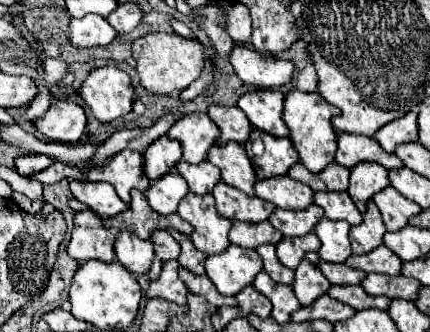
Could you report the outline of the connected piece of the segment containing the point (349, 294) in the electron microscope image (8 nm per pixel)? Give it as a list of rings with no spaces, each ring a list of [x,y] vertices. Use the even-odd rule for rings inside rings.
[[[331,286],[329,296],[343,304],[349,304],[355,310],[365,310],[365,308],[387,310],[391,304],[389,298],[373,298],[373,296],[365,294],[365,290],[361,286]]]

